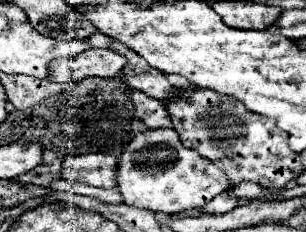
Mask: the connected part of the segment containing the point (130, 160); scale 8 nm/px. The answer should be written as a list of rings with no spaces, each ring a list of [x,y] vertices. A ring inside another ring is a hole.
[[[155,128],[137,134],[119,158],[117,188],[129,206],[163,214],[179,214],[187,208],[205,206],[231,186],[233,184],[227,174],[215,168],[211,160],[199,156],[197,150],[187,148],[173,128]]]

